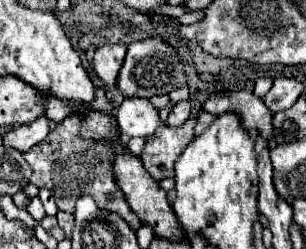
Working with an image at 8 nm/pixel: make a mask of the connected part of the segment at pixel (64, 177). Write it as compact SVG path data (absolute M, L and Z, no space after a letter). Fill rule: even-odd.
M70 114L68 118L64 118L56 130L52 130L38 146L34 146L30 152L24 154L26 162L34 168L34 174L30 178L30 182L38 188L46 188L54 194L56 202L68 202L70 198L80 198L80 196L92 196L98 204L100 210L112 210L116 214L120 214L132 230L140 228L140 220L136 214L132 214L126 196L122 194L122 190L116 184L114 178L114 146L116 142L102 142L102 140L86 140L80 136L80 128L82 128L84 116L82 114ZM112 194L114 200L108 200L106 196Z

